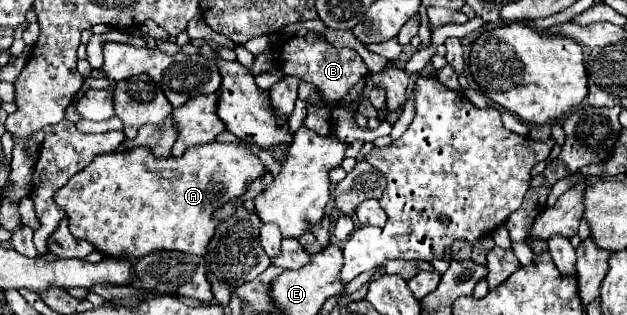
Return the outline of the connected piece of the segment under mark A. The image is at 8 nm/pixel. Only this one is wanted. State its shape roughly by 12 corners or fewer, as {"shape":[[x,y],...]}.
{"shape":[[237,143],[97,155],[55,193],[105,257],[203,257],[265,165]]}

